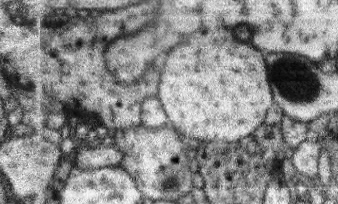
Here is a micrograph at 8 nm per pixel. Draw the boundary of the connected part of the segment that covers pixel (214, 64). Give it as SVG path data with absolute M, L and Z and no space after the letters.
M218 28L214 32L200 32L188 44L180 44L172 50L166 72L162 74L162 94L166 110L174 118L172 122L188 136L202 140L230 140L240 142L242 138L252 136L260 126L264 126L268 112L276 104L272 80L270 80L270 64L264 56L266 52L254 44L242 42L234 30Z

